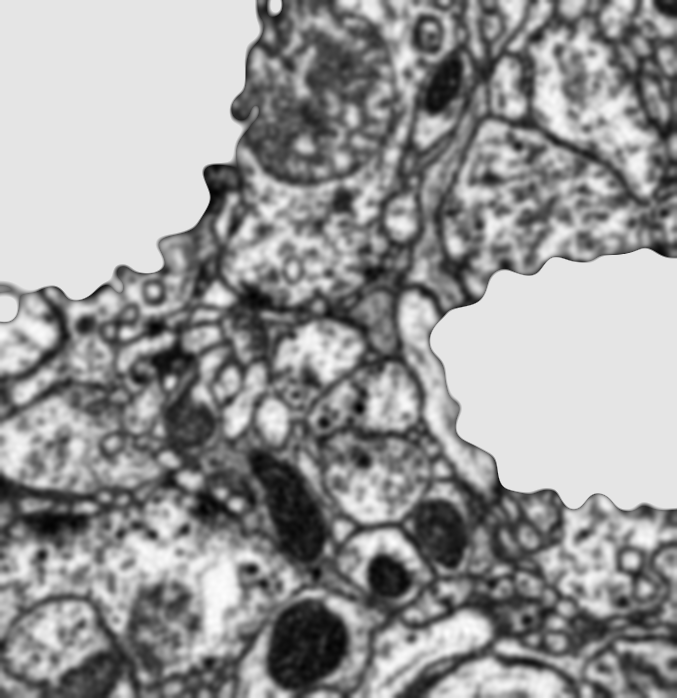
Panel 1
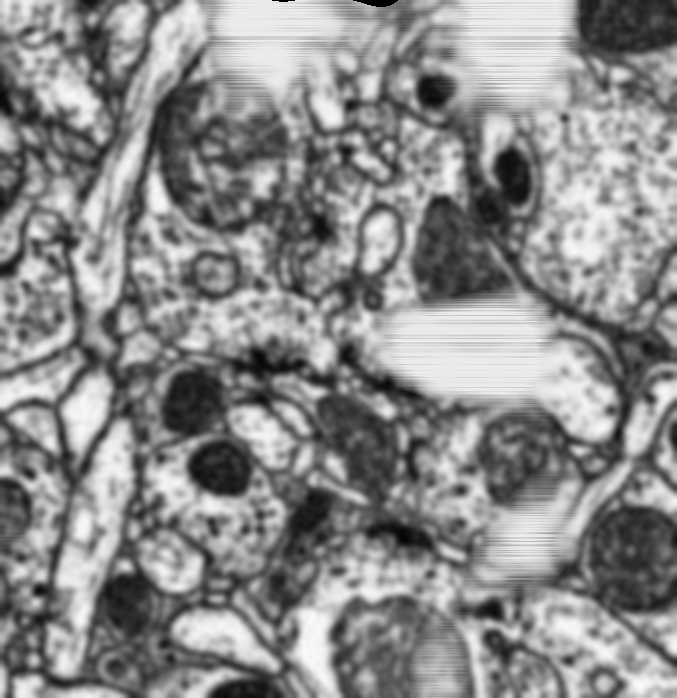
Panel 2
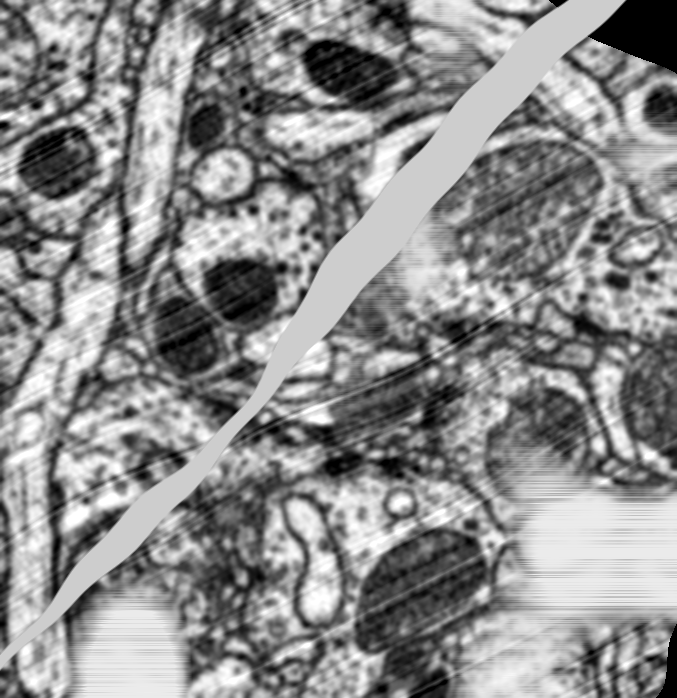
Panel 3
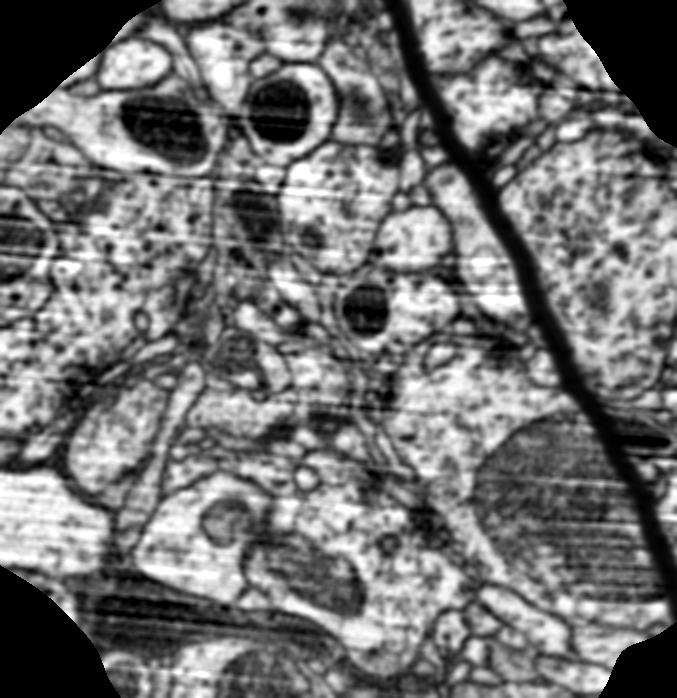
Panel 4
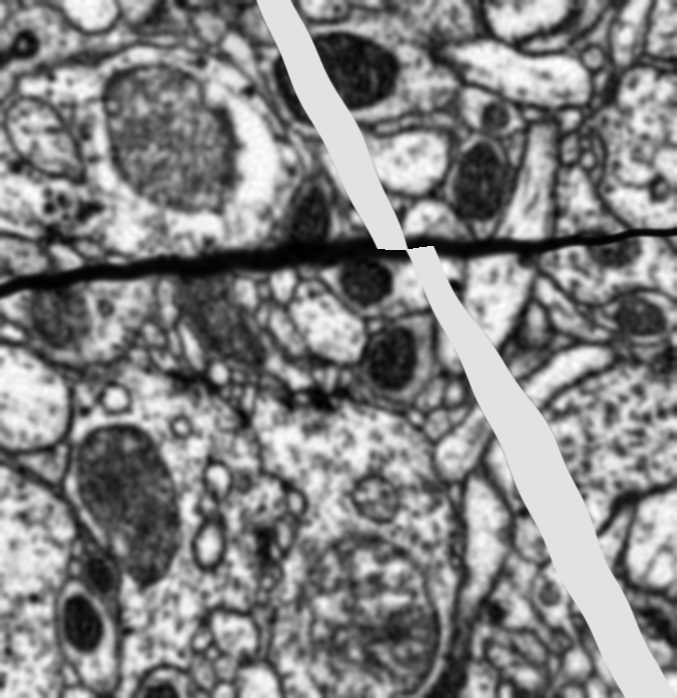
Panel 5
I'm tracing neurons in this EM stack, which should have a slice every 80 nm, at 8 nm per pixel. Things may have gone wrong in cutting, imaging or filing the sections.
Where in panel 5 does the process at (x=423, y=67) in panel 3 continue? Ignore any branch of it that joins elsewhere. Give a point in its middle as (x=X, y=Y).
(x=253, y=17)

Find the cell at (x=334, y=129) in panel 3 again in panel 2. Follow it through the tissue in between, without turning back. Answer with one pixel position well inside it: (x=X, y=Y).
(x=219, y=630)

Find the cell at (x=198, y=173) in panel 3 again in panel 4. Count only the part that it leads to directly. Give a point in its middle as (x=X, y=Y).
(x=334, y=198)

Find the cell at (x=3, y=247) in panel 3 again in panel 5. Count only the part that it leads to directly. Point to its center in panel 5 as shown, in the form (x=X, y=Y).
(x=454, y=454)

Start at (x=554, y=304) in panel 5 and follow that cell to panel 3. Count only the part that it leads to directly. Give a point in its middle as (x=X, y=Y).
(x=48, y=258)

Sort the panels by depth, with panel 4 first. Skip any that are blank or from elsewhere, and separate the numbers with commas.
4, 1, 5, 2, 3

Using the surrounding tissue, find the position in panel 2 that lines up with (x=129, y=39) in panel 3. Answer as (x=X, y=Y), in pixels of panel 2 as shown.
(x=16, y=653)

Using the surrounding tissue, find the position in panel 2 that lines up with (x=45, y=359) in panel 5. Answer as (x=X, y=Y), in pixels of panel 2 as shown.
(x=539, y=420)

